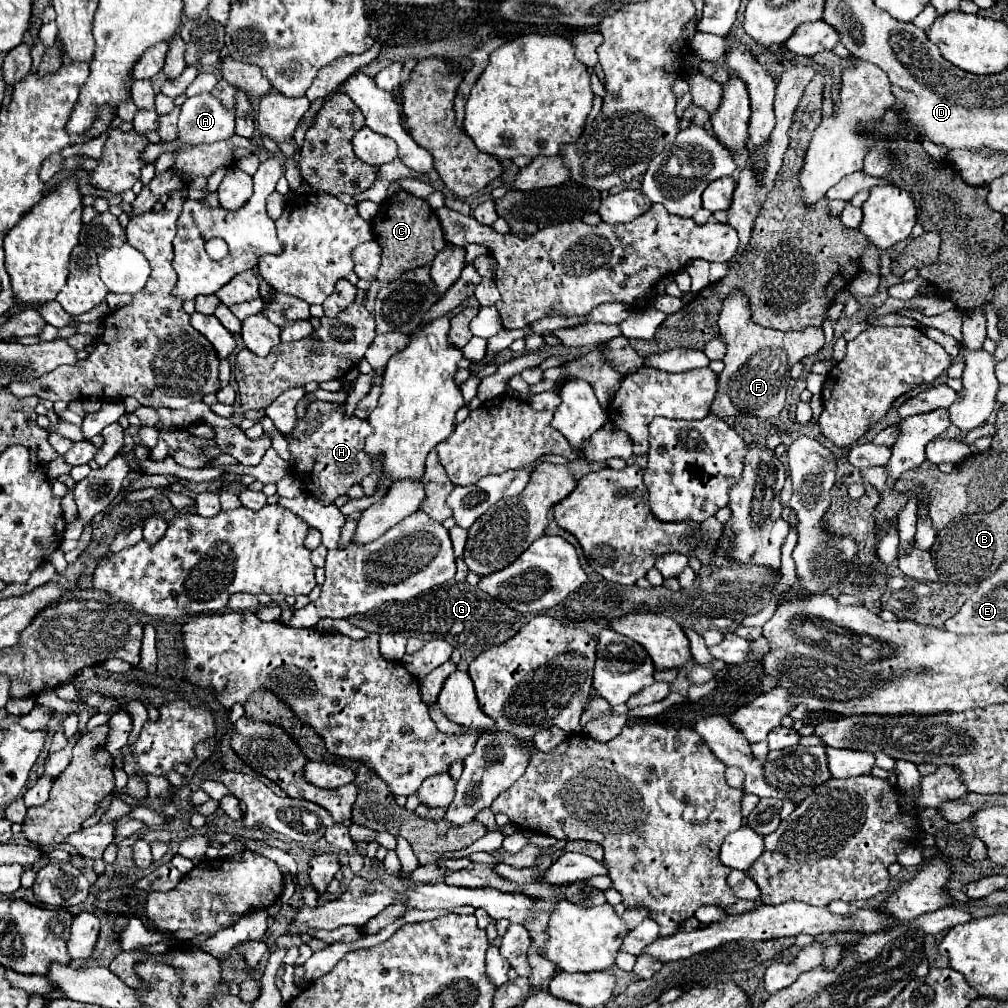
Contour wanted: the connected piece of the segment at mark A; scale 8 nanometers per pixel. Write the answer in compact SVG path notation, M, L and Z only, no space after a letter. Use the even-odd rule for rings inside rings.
M199 94L193 98L187 98L187 102L181 106L181 116L179 116L179 136L175 142L168 144L149 143L142 152L142 159L147 162L155 162L157 158L165 152L183 150L185 146L197 146L197 144L209 144L217 140L225 140L235 132L235 116L233 112L225 110L219 100L215 100L211 94Z

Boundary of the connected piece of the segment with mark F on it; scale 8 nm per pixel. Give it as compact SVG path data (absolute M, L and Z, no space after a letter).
M735 288L725 300L719 314L719 330L727 342L727 354L723 358L725 370L719 376L719 390L713 400L711 412L729 418L733 414L753 414L759 418L773 418L783 410L785 392L789 386L789 370L795 362L817 352L825 344L825 332L821 326L803 328L795 332L779 332L763 328L751 318L749 296Z

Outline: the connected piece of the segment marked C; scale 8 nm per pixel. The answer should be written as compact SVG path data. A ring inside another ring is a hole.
M405 190L387 198L371 224L375 238L383 250L381 268L377 272L379 282L393 282L411 268L431 266L435 254L447 244L435 210L429 208L429 204L423 198L417 198Z

